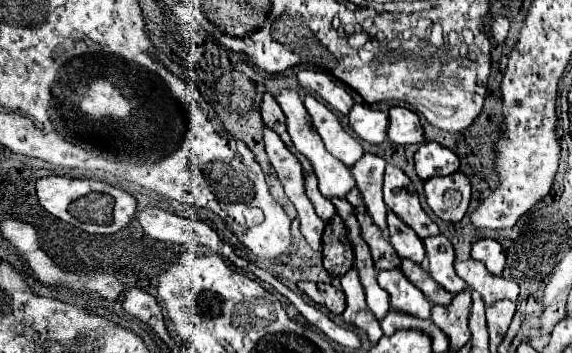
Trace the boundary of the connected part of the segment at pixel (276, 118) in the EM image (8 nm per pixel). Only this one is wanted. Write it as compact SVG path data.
M267 92L263 94L263 102L261 102L261 118L263 118L263 122L265 122L267 128L275 130L275 132L281 136L281 140L287 144L289 150L295 148L293 142L291 142L291 138L289 138L289 134L287 134L285 114L283 114L283 110L277 106L275 98L273 98L271 94L267 94Z

